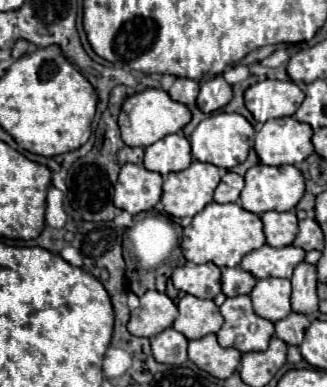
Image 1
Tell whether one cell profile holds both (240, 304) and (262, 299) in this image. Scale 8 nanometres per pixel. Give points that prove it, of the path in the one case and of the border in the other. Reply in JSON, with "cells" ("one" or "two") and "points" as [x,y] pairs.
{"cells":"two","points":[[249,294],[255,313],[259,317],[263,317],[263,319],[267,319],[267,321],[271,321],[271,323],[274,324]]}

